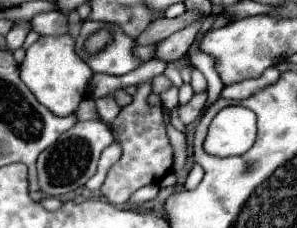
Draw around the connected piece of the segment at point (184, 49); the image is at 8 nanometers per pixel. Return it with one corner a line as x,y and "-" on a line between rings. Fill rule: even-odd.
200,19
200,21
196,21
190,25
190,27
178,31
178,33
174,33
174,35
170,35
166,41
160,41
160,43
156,45
156,49
154,49
154,57
156,57
156,59
162,59
162,61
166,61
166,63
172,63
172,61
184,57
184,55
188,53
188,47
192,45
194,37
196,37
201,28
203,20
204,19

